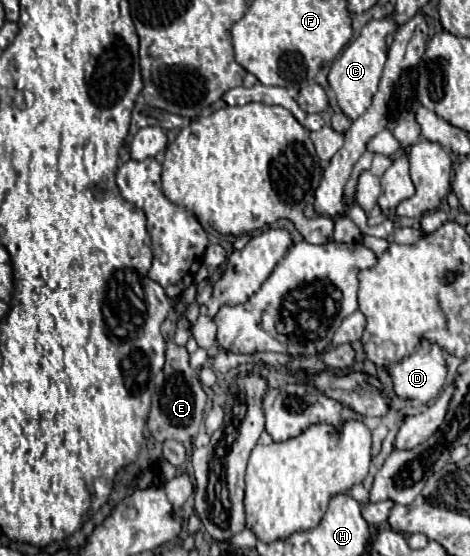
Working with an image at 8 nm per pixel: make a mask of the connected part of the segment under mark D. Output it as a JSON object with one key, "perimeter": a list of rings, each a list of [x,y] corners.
{"perimeter":[[[423,339],[409,357],[391,367],[391,377],[399,397],[427,403],[435,399],[445,385],[445,351],[437,343]]]}

